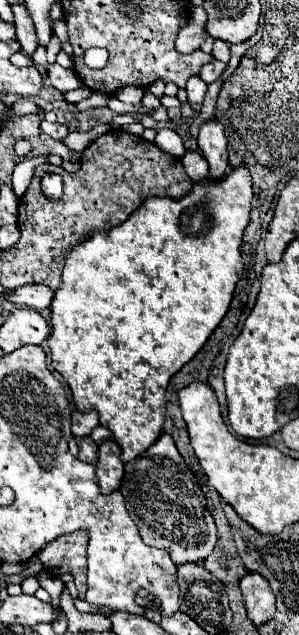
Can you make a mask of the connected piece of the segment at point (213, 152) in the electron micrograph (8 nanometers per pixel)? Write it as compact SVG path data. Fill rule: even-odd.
M212 119L202 125L198 135L198 147L210 165L210 177L222 179L230 171L230 167L228 167L228 141L218 121Z

